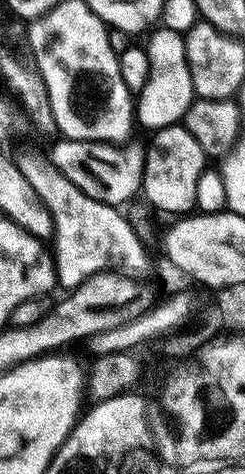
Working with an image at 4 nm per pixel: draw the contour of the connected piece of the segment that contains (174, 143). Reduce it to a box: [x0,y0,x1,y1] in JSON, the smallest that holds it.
[141,125,207,217]

